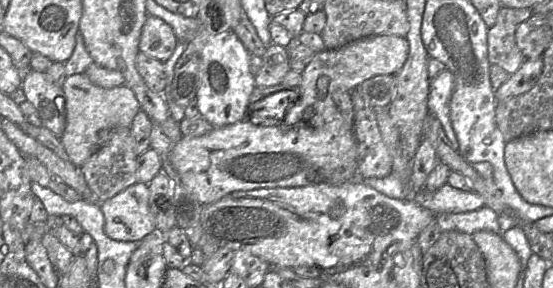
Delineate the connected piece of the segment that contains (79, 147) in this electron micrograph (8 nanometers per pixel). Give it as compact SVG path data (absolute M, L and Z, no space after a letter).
M85 73L67 76L61 88L66 101L66 127L60 141L68 159L79 168L100 148L102 131L130 127L141 110L133 91L126 85L102 88L94 85Z

